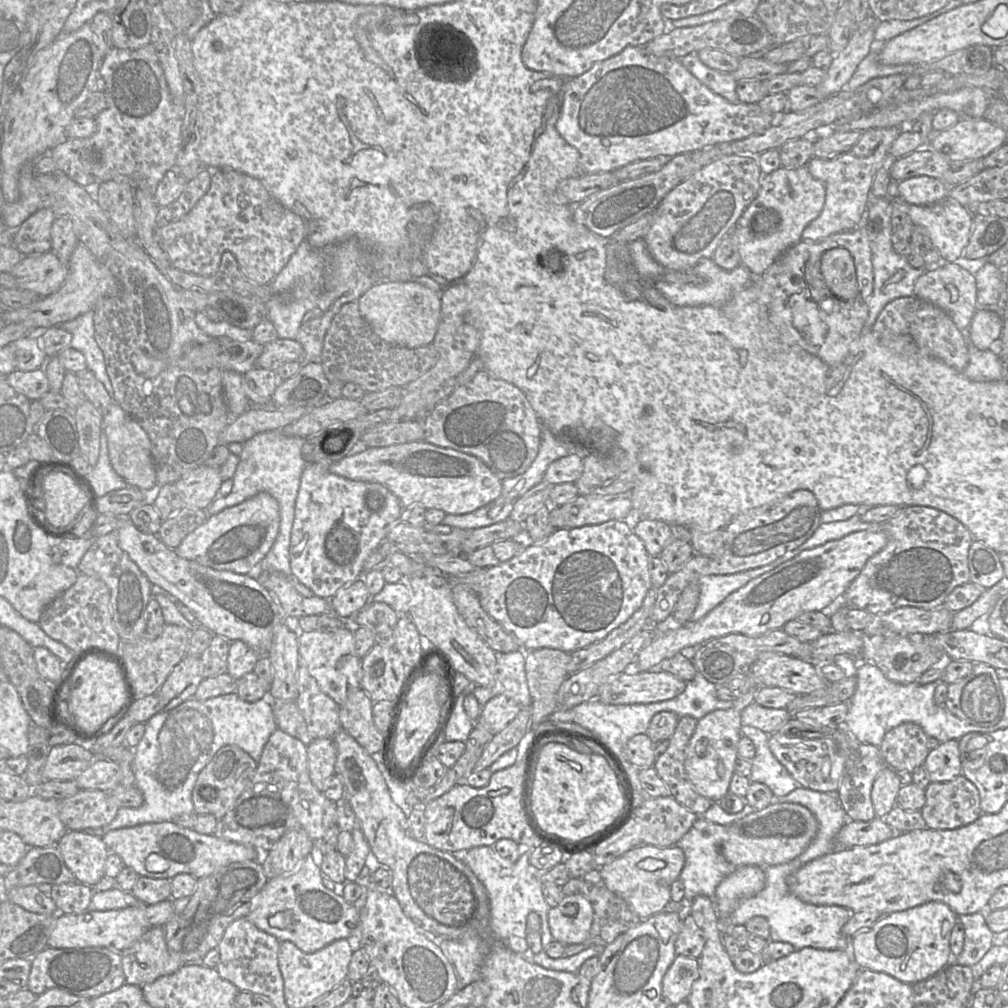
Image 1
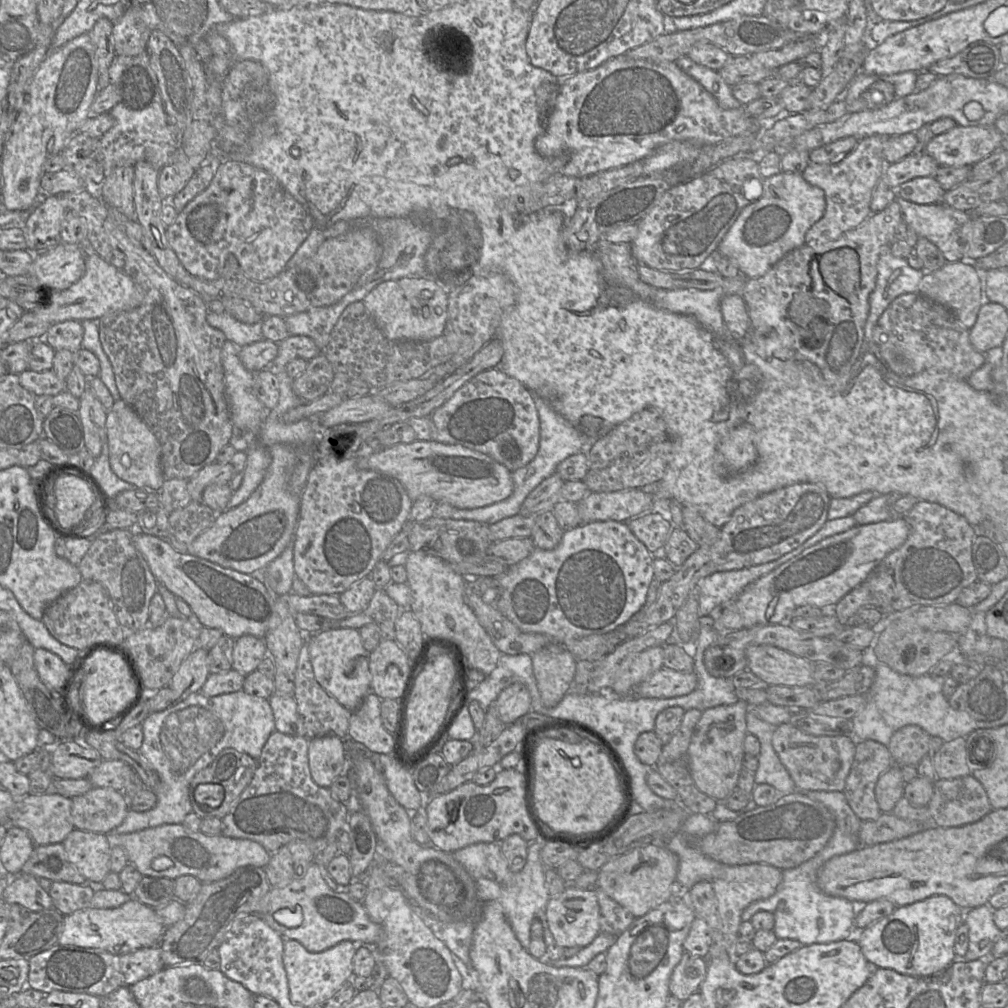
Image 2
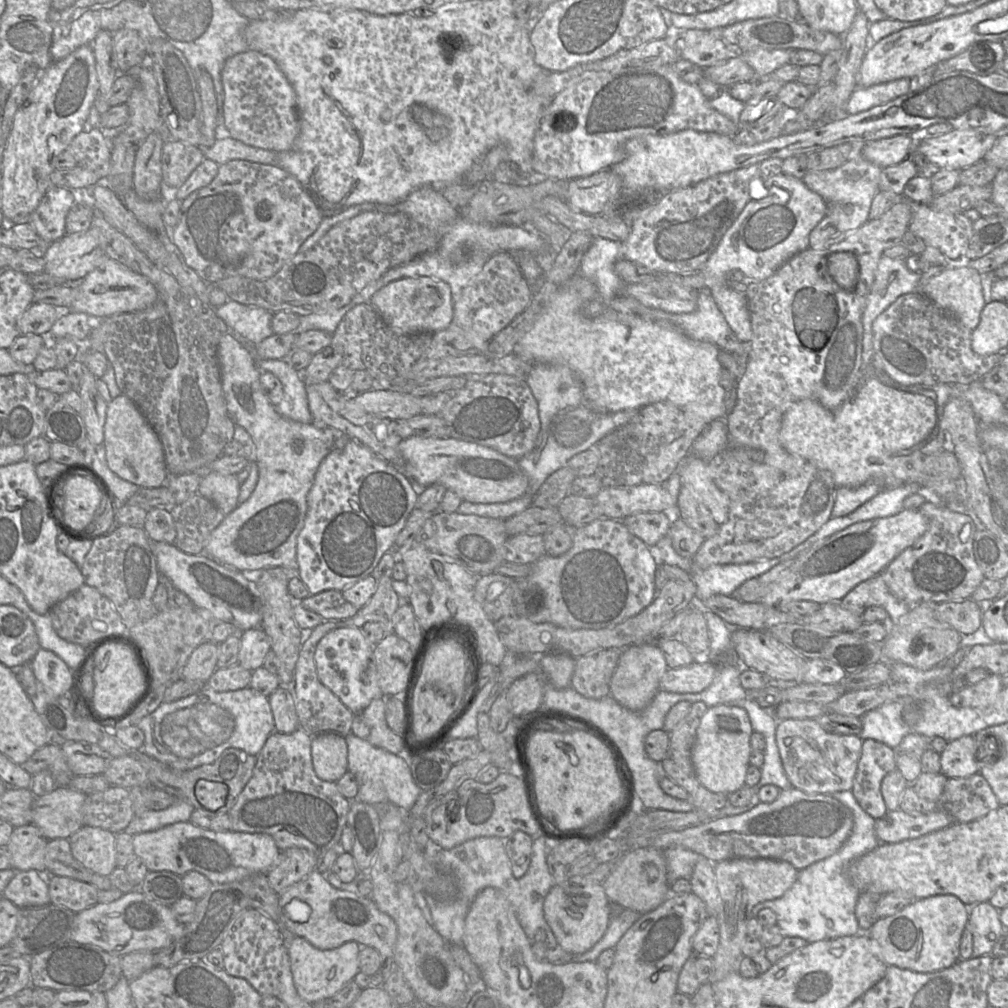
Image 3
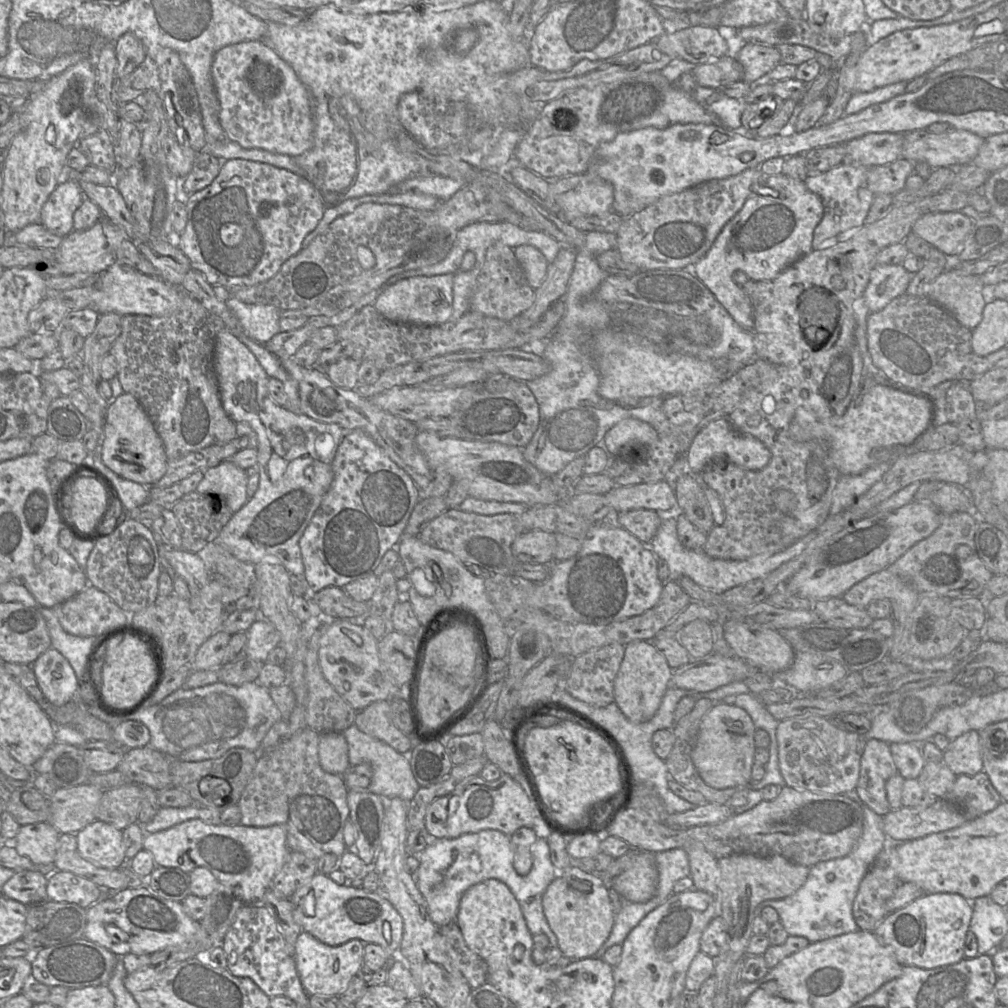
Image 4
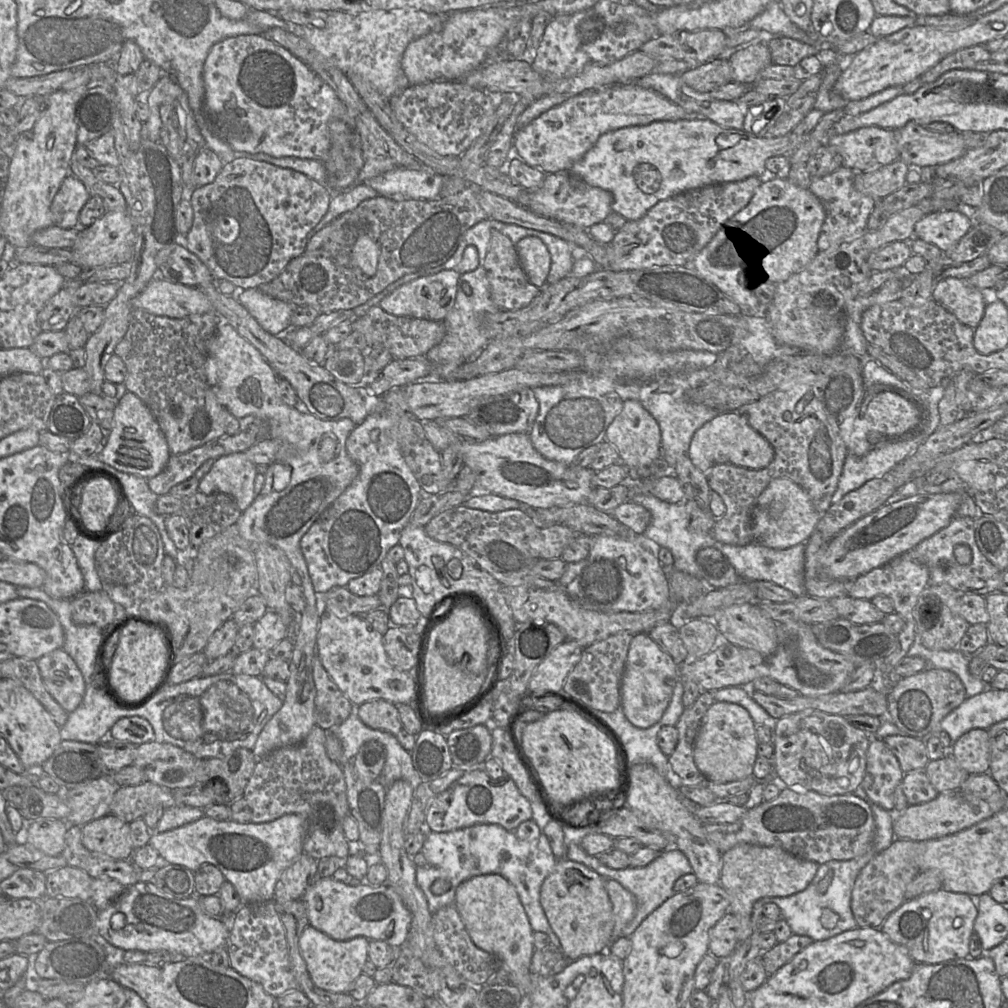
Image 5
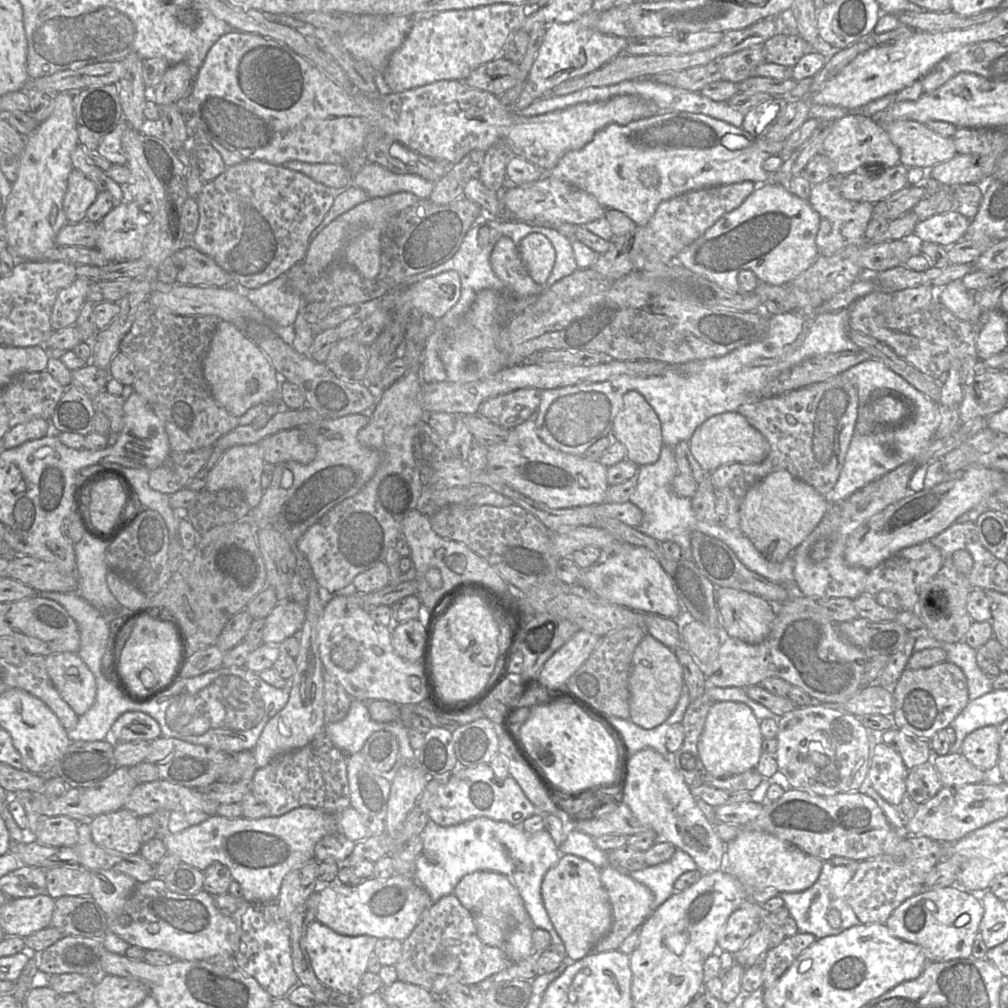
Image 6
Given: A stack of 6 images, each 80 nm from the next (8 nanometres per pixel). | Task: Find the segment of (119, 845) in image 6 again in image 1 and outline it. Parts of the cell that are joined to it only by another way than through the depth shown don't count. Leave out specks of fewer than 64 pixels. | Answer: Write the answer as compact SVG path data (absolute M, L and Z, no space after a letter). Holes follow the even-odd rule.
M71 830L60 839L57 847L78 883L94 886L105 876L109 852L102 837Z

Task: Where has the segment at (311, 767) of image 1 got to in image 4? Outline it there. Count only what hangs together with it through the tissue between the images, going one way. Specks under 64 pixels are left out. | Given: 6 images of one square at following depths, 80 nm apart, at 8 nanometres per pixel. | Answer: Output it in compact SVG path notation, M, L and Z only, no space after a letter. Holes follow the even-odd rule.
M341 732L320 733L318 756L321 768L330 774L343 776L350 766L348 744Z

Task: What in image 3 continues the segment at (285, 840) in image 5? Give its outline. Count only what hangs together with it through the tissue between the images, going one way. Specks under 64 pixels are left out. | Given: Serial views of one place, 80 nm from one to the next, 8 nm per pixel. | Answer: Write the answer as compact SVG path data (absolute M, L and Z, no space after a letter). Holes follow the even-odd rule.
M190 821L178 822L159 830L133 835L134 853L149 872L170 871L183 876L190 871L204 875L212 884L241 880L253 873L267 873L278 861L280 850L264 833L214 832Z

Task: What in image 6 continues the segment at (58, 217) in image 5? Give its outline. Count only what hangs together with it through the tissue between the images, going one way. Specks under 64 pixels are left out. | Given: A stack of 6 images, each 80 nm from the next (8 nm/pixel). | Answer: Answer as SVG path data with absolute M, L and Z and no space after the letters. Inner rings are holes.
M73 168L67 180L63 198L63 210L69 224L86 219L86 211L95 201L98 190L95 184L82 172Z

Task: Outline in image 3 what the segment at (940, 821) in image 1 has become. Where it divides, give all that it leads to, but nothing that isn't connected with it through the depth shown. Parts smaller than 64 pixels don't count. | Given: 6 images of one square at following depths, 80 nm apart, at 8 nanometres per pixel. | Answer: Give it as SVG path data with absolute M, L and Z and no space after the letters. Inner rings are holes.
M979 772L948 779L937 801L937 808L948 813L956 823L977 820L999 806L990 784Z

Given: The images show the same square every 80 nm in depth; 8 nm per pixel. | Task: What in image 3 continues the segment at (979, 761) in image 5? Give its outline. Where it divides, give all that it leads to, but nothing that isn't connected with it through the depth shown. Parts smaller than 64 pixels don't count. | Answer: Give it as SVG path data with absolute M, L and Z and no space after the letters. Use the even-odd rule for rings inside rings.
M974 735L962 736L948 742L940 753L941 773L947 778L963 778L980 771L978 747Z

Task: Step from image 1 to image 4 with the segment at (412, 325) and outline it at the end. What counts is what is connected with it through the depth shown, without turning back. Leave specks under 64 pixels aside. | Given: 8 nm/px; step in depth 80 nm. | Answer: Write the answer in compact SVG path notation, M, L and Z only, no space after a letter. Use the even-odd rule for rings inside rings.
M451 273L402 279L386 288L373 305L393 322L426 326L442 324L449 321L453 313L453 279Z

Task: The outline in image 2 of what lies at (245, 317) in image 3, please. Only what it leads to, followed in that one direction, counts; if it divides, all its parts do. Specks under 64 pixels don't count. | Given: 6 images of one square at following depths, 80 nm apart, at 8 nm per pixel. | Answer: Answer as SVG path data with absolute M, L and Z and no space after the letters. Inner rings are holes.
M225 311L220 314L208 312L206 320L210 326L221 330L226 340L234 342L238 346L249 345L263 339L262 321L245 324Z

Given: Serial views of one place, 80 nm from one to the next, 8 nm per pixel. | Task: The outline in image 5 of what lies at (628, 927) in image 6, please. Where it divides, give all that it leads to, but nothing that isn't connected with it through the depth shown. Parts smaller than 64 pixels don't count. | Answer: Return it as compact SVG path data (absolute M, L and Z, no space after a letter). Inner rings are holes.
M610 878L604 879L604 888L607 891L613 914L612 942L621 937L621 932L632 920L636 911L634 895L625 889L619 882Z

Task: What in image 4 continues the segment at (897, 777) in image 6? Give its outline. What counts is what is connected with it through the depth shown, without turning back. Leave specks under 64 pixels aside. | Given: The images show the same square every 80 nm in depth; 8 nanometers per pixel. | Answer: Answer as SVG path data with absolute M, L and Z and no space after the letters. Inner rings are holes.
M868 739L861 757L860 775L856 791L860 799L876 814L885 815L890 812L885 783L898 773L887 742Z

